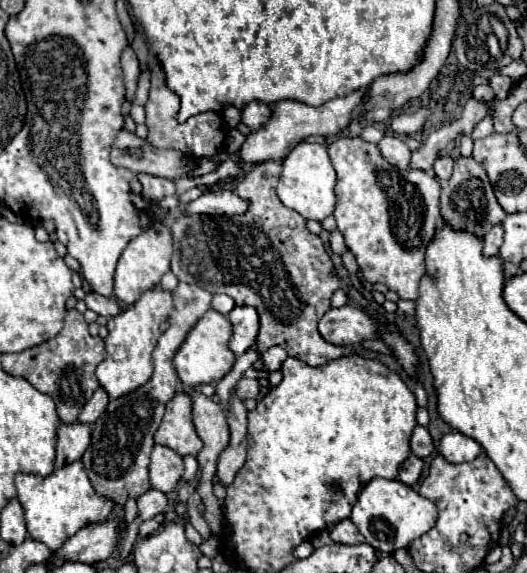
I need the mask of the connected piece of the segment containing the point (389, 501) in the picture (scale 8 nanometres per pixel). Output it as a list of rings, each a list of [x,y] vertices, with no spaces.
[[[376,477],[362,489],[350,519],[358,527],[358,531],[364,535],[366,543],[370,543],[376,551],[394,553],[396,549],[408,547],[414,539],[430,531],[438,519],[438,511],[432,501],[420,497],[412,487],[404,485],[402,481],[398,479],[388,481],[388,479]]]

